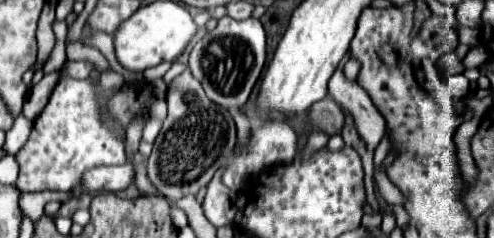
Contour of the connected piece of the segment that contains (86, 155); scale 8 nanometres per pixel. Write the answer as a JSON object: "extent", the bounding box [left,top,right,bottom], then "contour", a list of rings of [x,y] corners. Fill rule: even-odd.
{"extent":[17,74,155,192],"contour":[[[67,74],[57,82],[47,106],[33,122],[27,144],[17,152],[19,178],[17,188],[21,192],[37,190],[73,190],[81,184],[85,170],[95,166],[125,164],[125,140],[123,132],[137,120],[151,118],[151,104],[155,100],[153,86],[149,82],[125,82],[117,90],[103,90],[95,80],[77,80]],[[103,114],[117,122],[117,128],[109,128],[103,122]]]}

